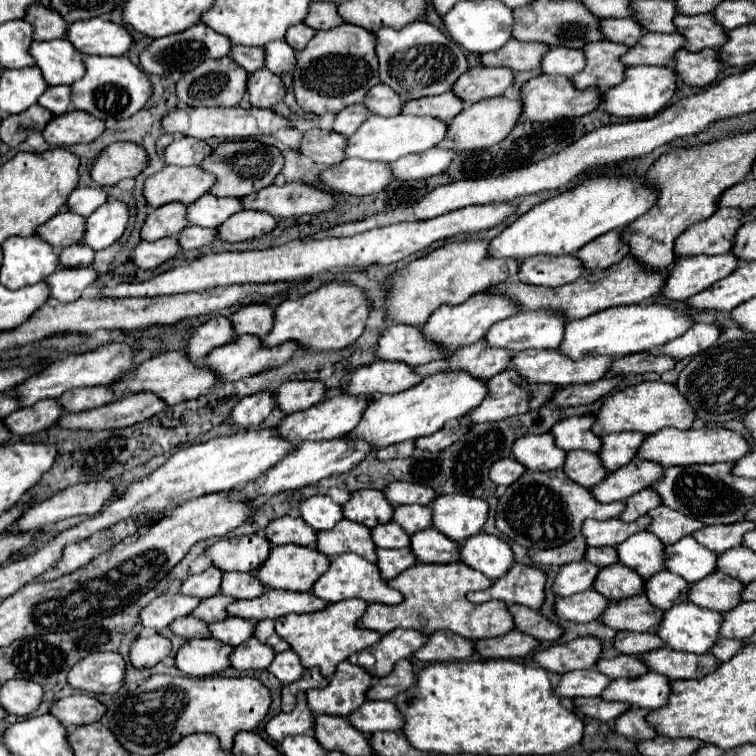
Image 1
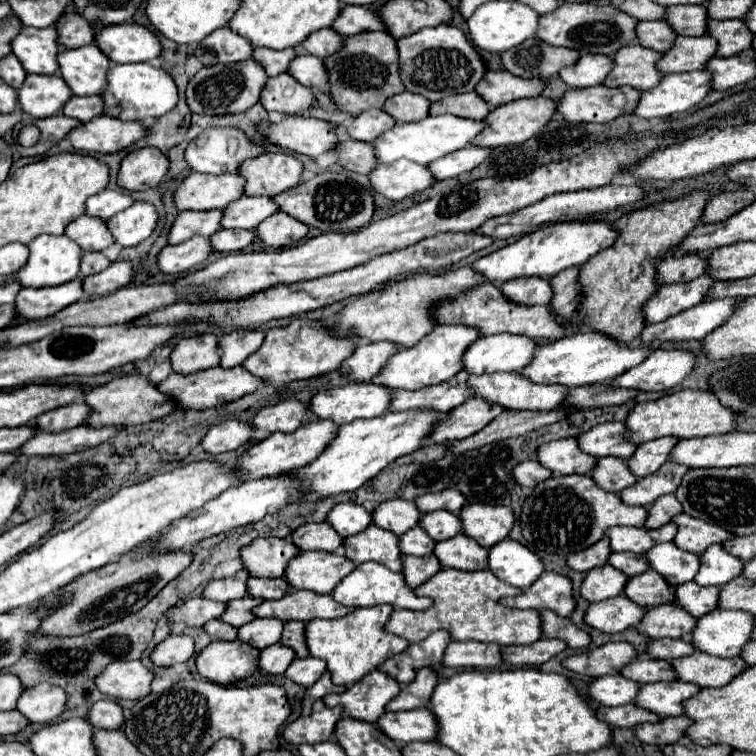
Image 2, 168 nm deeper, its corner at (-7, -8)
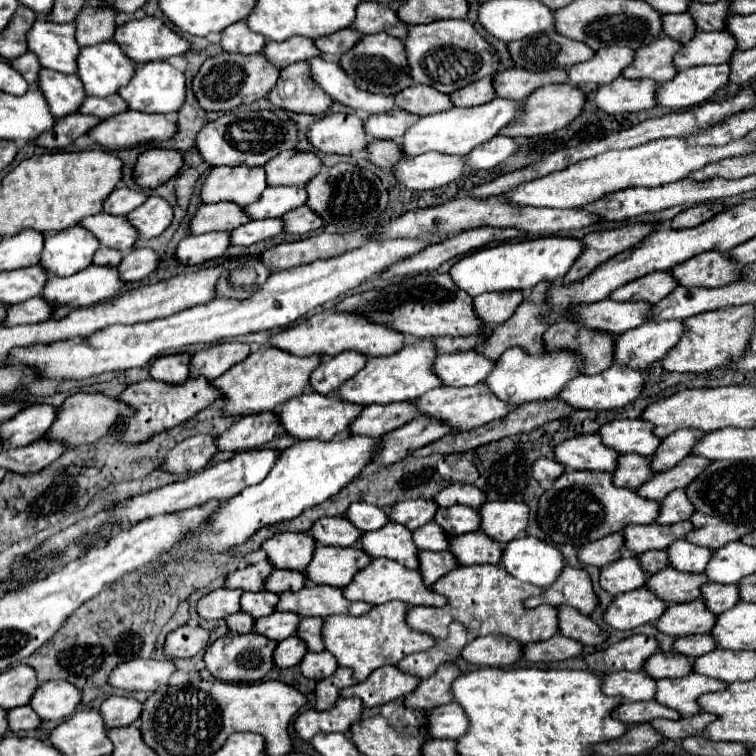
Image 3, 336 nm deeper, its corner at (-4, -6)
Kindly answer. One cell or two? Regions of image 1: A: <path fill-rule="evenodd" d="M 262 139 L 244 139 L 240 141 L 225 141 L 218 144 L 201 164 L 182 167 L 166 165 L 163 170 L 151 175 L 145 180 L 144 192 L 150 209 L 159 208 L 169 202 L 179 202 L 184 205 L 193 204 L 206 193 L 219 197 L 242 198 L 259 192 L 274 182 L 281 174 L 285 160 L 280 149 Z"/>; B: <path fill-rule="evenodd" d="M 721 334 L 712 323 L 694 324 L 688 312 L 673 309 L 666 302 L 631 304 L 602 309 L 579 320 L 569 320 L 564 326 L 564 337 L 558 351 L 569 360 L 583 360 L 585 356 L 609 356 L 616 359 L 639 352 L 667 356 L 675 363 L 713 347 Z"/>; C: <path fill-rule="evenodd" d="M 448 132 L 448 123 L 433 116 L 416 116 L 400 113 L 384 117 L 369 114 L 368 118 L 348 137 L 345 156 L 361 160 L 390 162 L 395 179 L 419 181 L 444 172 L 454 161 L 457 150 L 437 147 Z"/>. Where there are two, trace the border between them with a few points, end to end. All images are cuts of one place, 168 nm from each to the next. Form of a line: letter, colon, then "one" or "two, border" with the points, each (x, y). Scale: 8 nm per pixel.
A: two, border (198, 165), (215, 176), (216, 181), (209, 190), (210, 192)
B: two, border (693, 323), (677, 337), (670, 339), (660, 347), (647, 351)
C: two, border (436, 147), (407, 153), (390, 162)

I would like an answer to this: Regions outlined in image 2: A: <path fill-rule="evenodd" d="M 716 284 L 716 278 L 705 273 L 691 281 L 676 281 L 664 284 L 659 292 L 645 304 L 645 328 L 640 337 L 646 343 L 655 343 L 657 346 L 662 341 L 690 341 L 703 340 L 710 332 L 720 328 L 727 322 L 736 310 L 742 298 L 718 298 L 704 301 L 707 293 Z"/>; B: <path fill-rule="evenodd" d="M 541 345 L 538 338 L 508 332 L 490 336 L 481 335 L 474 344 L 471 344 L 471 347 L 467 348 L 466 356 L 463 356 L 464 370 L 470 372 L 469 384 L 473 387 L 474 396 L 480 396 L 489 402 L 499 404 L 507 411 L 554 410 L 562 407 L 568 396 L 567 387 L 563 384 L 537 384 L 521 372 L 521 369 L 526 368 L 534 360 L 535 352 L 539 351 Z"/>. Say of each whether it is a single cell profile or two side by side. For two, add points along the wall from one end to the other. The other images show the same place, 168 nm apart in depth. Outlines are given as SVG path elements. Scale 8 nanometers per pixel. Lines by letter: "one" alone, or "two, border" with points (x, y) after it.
A: two, border (703, 301), (670, 315), (663, 321), (646, 323)
B: two, border (520, 371), (494, 371), (470, 375)

